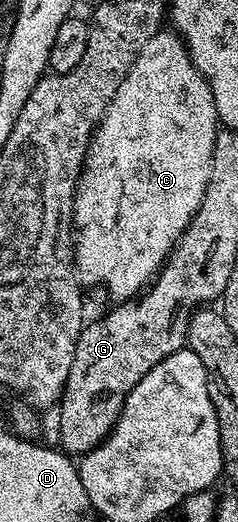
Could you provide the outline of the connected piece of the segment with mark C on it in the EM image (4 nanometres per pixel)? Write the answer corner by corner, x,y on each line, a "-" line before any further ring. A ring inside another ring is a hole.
161,31
153,35
153,39
149,39
149,43
141,47
141,55
137,55
133,67
129,67
129,75
121,79
121,87
117,87
113,99
107,104
107,110
103,113
102,119
97,122
95,132
91,134
91,146
87,149
87,158
83,160
83,169
79,173
73,214
73,252
75,271
84,286
104,285
108,295
115,297
116,302
120,302
138,297
159,276
163,262
189,227
197,207
201,207
201,199
205,195
205,187
209,183
209,171
213,163
213,143
220,128
220,119
215,110
215,100
209,83
201,75
201,71
197,71
197,67
187,53
187,46
184,45
179,34
174,31

